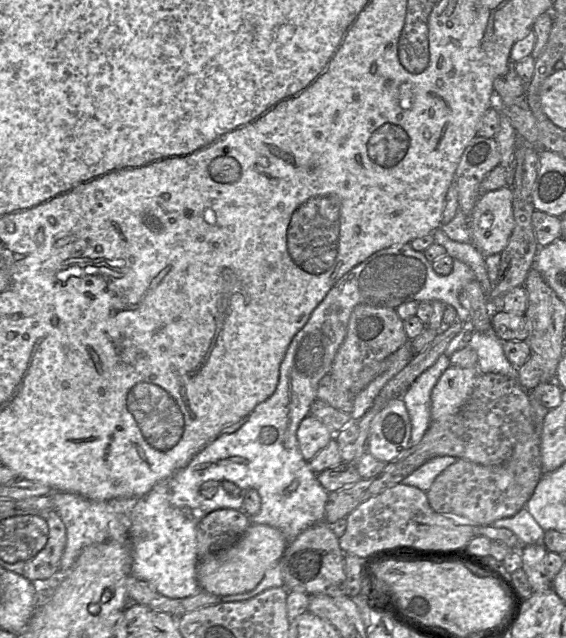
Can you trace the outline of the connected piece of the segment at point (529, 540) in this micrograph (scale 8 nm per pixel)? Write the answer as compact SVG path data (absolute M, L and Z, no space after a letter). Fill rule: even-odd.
M523 507L511 517L494 521L491 525L496 528L506 528L512 531L519 538L523 546L544 545L545 531L526 507Z

